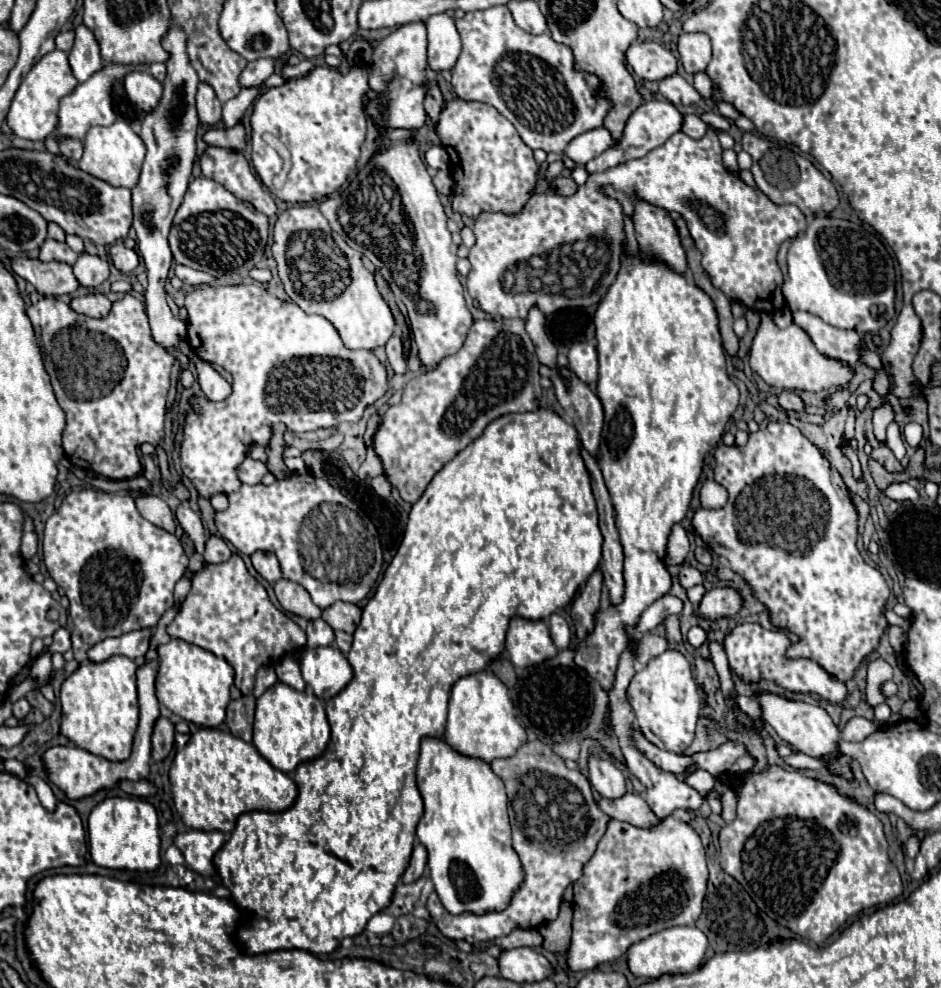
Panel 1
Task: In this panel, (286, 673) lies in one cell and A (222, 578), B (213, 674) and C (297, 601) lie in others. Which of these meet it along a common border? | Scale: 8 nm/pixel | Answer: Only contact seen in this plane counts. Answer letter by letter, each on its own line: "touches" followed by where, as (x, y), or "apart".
A: touches (279, 660)
B: apart
C: apart

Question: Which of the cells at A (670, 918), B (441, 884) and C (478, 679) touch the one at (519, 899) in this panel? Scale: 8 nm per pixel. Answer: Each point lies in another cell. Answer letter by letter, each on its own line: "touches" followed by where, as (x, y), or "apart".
A: touches (593, 853)
B: touches (511, 847)
C: touches (509, 756)

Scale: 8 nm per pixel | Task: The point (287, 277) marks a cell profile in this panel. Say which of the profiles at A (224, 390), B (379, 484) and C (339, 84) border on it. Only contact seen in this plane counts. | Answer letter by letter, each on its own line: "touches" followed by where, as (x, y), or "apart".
A: apart
B: apart
C: touches (301, 204)

